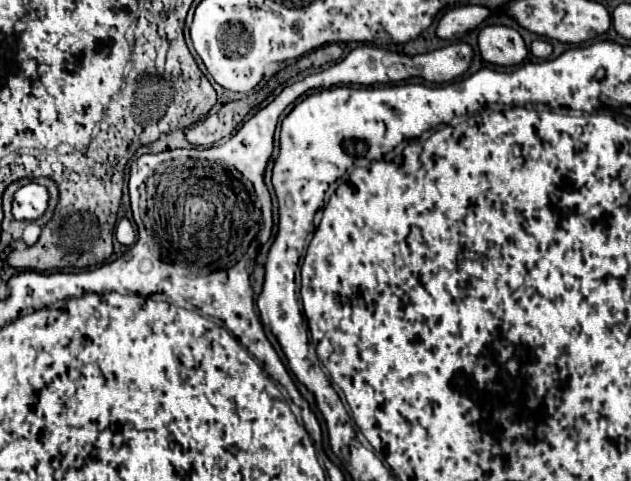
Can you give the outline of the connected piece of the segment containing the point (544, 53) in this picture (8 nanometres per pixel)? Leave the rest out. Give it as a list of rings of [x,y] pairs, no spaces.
[[[536,39],[535,41],[532,41],[530,51],[532,51],[532,55],[538,59],[548,59],[548,57],[552,55],[552,45],[546,43],[543,39]]]

